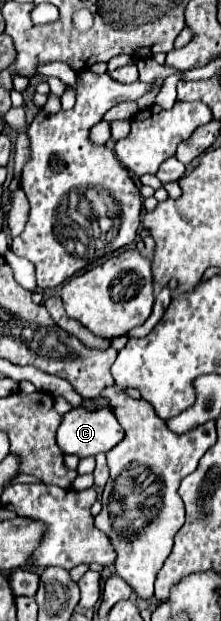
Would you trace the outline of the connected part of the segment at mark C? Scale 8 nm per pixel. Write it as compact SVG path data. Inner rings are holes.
M72 408L64 414L58 428L58 446L64 454L78 458L96 456L112 450L124 438L124 428L118 424L110 408L90 412L86 408Z

